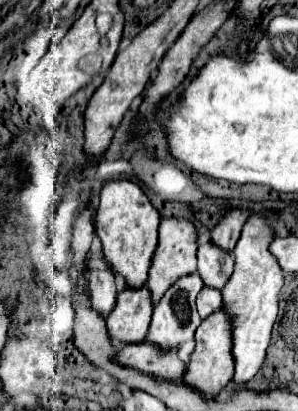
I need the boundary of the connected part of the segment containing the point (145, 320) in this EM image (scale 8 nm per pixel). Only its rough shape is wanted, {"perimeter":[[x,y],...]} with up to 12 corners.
{"perimeter":[[122,287],[106,319],[112,341],[144,341],[152,295]]}

